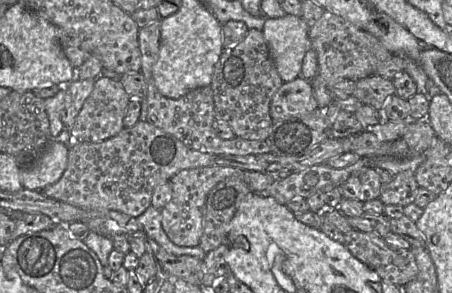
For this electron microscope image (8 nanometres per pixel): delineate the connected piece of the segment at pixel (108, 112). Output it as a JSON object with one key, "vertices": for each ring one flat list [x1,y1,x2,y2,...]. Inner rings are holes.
{"vertices":[[104,75,97,77,91,94,85,100,69,130,72,142,96,143,117,135,124,128,124,117,130,100,119,79]]}

